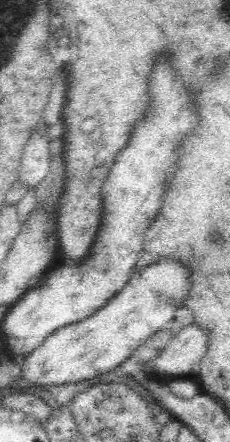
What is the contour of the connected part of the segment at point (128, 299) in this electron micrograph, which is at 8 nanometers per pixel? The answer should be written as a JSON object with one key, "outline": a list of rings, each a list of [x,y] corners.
{"outline":[[[174,258],[156,262],[144,272],[132,274],[130,282],[92,316],[58,328],[24,358],[19,377],[36,386],[54,386],[94,379],[114,370],[144,341],[170,320],[188,296],[188,272]]]}

